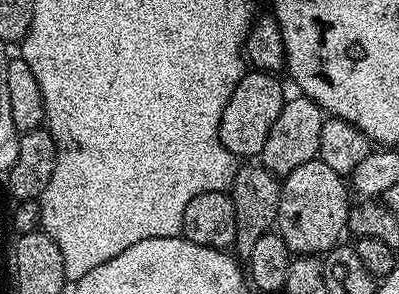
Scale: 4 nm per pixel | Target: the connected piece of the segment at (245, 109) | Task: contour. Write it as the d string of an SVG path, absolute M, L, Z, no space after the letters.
M263 70L245 71L238 86L234 86L234 94L230 94L230 102L226 102L226 110L222 110L220 141L237 158L259 157L262 146L266 146L266 138L270 138L270 126L274 126L278 114L282 114L286 93L276 79L273 73Z

